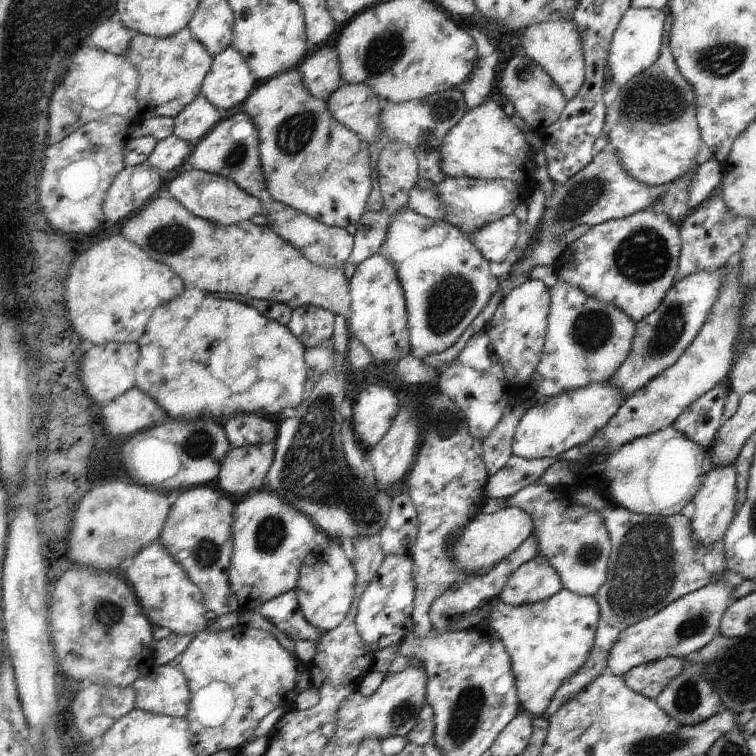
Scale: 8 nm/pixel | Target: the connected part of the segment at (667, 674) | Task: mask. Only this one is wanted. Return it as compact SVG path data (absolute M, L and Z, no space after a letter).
M670 656L663 660L636 666L621 678L625 686L633 692L655 700L670 684L670 680L674 680L682 672L685 662L685 659Z

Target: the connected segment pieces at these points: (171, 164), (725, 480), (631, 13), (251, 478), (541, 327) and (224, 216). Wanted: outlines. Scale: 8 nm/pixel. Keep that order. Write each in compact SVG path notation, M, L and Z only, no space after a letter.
M168 136L165 140L158 141L154 152L150 154L150 158L147 160L147 164L158 171L169 172L182 165L190 156L194 147L178 136Z
M711 464L708 466L703 477L702 487L698 490L698 494L692 500L693 511L690 513L692 522L692 534L694 534L694 542L708 546L718 542L720 538L724 538L727 529L730 527L732 520L735 518L734 506L737 506L737 489L738 480L736 468L734 464Z
M634 6L622 16L618 28L613 35L612 43L608 52L607 65L610 67L613 86L618 89L626 86L632 78L642 74L644 70L650 70L658 62L658 55L664 44L664 24L667 20L665 10L654 10L650 8L640 9Z
M274 442L258 444L257 446L232 448L220 466L218 486L228 496L241 499L256 490L265 488L266 476L270 471L274 459Z
M530 279L506 294L485 328L493 356L512 385L525 384L538 368L546 342L550 302L550 289L546 284Z
M195 169L176 176L168 184L168 194L166 195L174 198L194 216L217 225L236 225L250 221L254 216L262 214L262 202L256 196L248 194L229 179Z

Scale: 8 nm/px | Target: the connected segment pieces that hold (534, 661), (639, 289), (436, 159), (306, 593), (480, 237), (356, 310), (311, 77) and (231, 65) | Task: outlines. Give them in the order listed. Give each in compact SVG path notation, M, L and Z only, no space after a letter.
M563 588L555 596L546 598L541 602L534 602L534 604L509 606L498 597L495 597L489 603L491 606L483 627L493 631L500 638L510 656L518 690L518 699L523 711L533 717L542 717L546 712L546 708L550 706L554 694L590 658L590 648L594 646L594 636L596 636L596 628L598 628L600 618L598 602L595 597L581 596Z
M652 210L592 226L564 250L568 260L560 256L556 262L558 278L582 288L592 298L618 306L634 322L640 322L660 306L674 287L682 246L680 227L666 214Z
M450 88L450 90L438 92L438 94L428 95L424 100L411 100L400 104L381 99L381 108L382 134L380 134L380 144L386 146L388 142L394 142L394 140L404 142L406 146L412 148L412 152L416 156L419 178L426 178L434 184L442 182L446 177L440 168L442 142L444 142L446 134L462 120L468 111L462 91Z
M329 538L324 547L317 545L313 552L306 556L304 563L299 584L296 586L300 611L318 632L330 632L342 624L354 602L357 578L354 566L346 558L339 542L332 538Z
M512 214L465 235L486 260L502 262L508 258L509 253L518 250L520 228L522 222Z
M376 253L356 266L354 276L349 279L352 310L347 320L349 332L372 354L375 362L398 362L411 354L411 347L404 290L394 264Z
M335 47L315 48L296 69L302 76L302 84L310 90L310 94L324 101L345 84L340 76L340 60Z
M230 46L213 58L200 93L224 113L235 106L242 106L255 89L256 83L246 60Z

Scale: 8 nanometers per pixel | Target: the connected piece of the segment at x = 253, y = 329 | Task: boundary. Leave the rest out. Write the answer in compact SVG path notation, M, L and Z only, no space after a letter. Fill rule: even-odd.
M184 290L178 298L172 298L169 302L160 304L157 310L154 310L154 313L151 314L146 332L143 332L142 338L138 338L136 344L139 347L139 361L135 370L135 388L142 390L144 394L148 394L166 412L168 419L188 421L197 420L198 418L214 418L217 421L223 421L240 414L256 414L276 419L286 408L300 406L306 396L307 369L304 361L306 348L300 343L300 340L290 333L286 324L265 318L253 307L239 301L221 298L219 294L200 294L198 290ZM216 360L218 360L218 378L212 372L208 372L208 368L212 370L212 362L216 362Z

